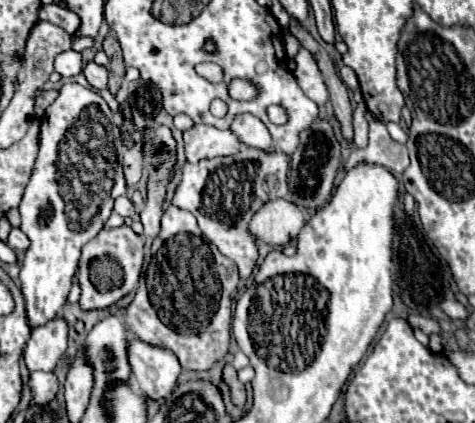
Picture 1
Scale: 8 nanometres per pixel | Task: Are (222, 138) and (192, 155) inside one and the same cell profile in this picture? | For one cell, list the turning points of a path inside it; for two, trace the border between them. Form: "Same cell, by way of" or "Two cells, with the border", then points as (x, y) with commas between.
Same cell, by way of (193, 148)

